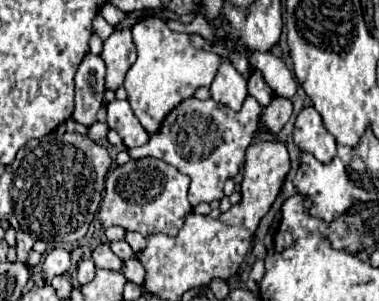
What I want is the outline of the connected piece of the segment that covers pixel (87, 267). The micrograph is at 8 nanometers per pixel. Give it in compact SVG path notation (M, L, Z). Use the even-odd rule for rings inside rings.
M84 259L84 261L80 261L78 263L78 283L82 285L82 283L88 283L88 281L92 281L94 279L94 271L96 271L96 267L94 267L94 263L90 261L90 259Z

